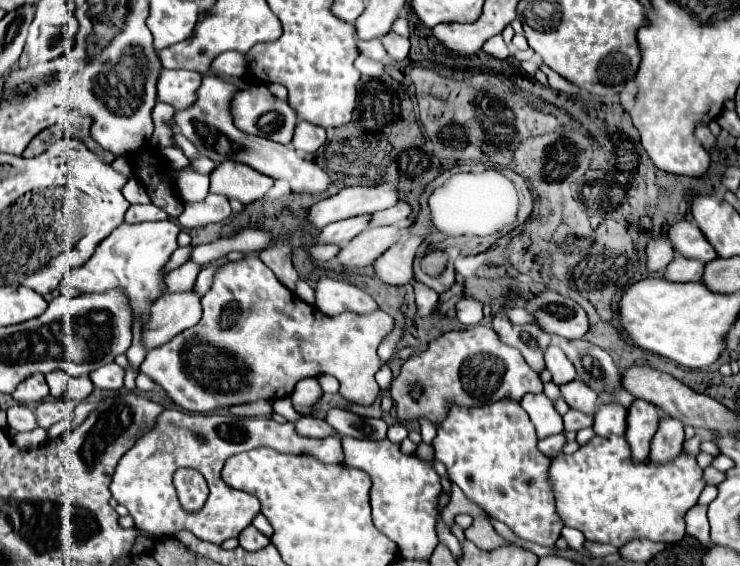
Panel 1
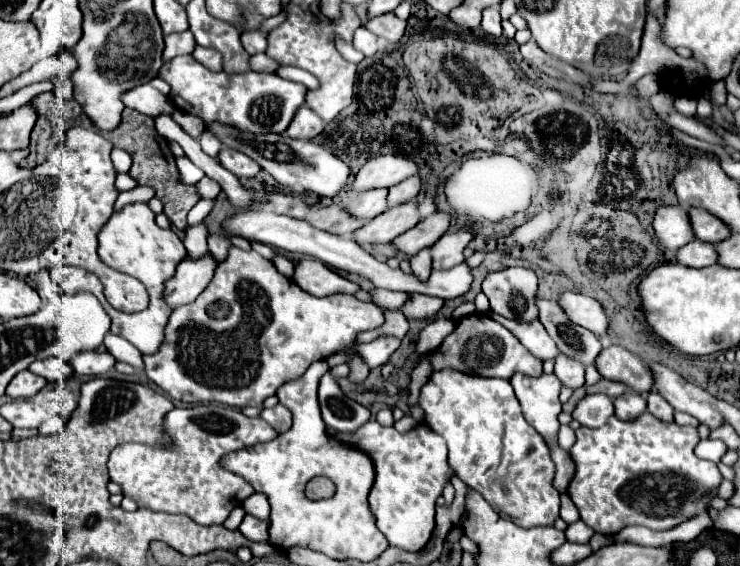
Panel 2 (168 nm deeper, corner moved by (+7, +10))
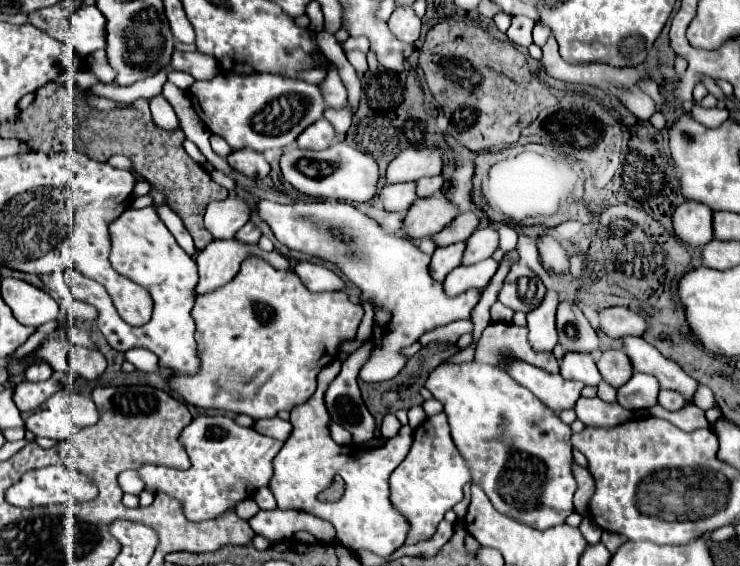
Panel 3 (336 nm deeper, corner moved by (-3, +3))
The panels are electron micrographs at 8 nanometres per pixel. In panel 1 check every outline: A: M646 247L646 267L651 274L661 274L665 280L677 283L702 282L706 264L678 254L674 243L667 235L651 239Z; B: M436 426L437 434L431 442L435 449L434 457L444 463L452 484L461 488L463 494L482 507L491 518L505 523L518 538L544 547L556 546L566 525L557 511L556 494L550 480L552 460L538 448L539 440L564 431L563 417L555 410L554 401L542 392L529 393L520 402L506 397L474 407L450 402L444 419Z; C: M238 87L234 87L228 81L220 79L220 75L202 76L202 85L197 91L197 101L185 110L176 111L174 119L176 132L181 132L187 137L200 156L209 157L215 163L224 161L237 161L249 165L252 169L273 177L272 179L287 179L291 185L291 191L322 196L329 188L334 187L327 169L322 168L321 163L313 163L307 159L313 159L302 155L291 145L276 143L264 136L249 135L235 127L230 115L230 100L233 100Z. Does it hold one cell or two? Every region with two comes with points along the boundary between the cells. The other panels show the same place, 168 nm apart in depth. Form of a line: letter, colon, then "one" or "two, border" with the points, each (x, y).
A: two, border (678, 254), (669, 264), (660, 273)
B: two, border (520, 402), (521, 408), (530, 419), (536, 436), (539, 439)
C: one

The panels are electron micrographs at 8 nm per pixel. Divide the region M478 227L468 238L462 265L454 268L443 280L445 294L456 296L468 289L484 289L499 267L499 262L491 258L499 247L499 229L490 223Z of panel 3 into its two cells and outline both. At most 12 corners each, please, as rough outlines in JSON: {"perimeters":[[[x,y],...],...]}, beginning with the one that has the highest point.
{"perimeters":[[[490,223],[468,238],[462,265],[491,258],[499,247],[499,229]],[[487,258],[454,268],[443,280],[445,294],[484,289],[499,262]]]}

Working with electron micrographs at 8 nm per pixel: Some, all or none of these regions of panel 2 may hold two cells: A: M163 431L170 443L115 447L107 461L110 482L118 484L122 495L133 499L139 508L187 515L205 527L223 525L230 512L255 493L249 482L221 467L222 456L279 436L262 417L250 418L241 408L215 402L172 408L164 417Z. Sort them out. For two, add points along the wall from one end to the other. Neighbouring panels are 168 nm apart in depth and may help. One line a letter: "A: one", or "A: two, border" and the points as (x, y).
A: one

